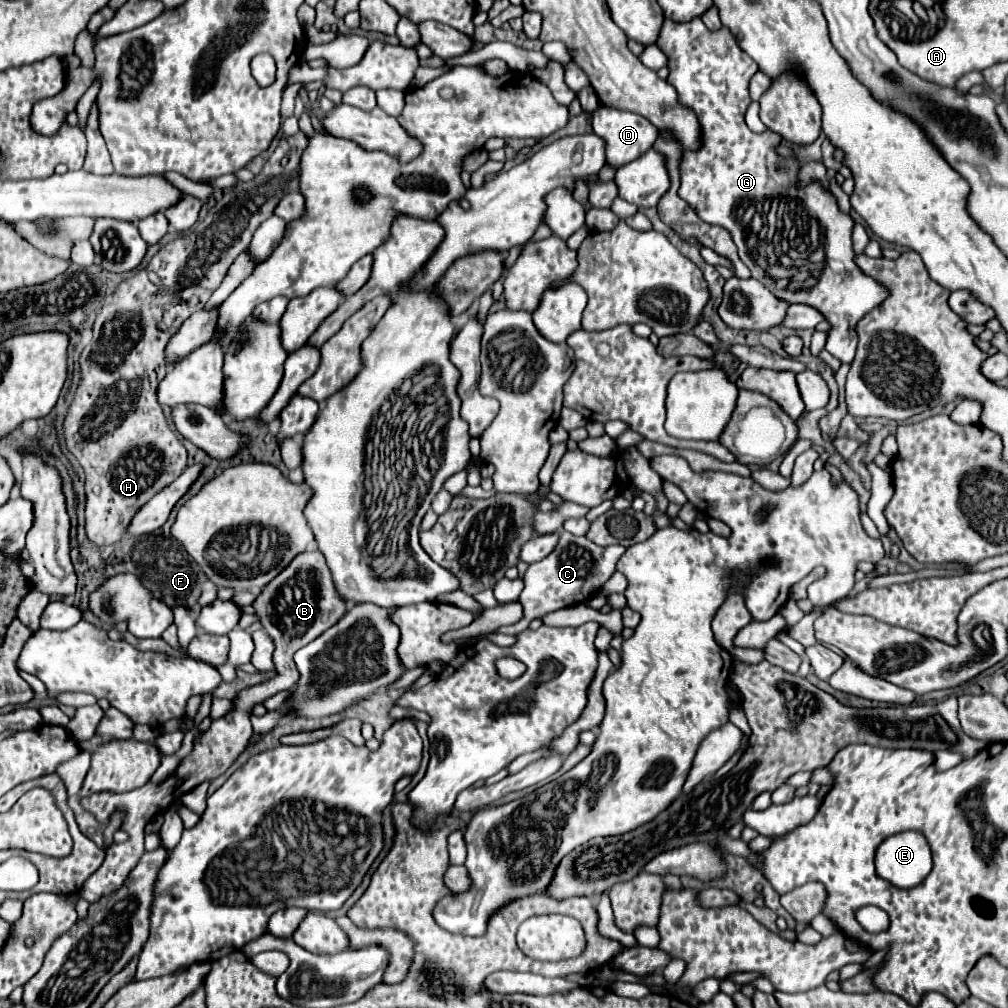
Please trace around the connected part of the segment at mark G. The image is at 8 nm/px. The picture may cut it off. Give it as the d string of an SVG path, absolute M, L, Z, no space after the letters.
M700 17L688 23L674 23L666 19L660 31L658 47L670 59L668 83L676 87L680 101L694 109L702 125L702 149L684 151L686 157L682 159L680 167L680 197L692 205L702 221L730 231L740 259L746 263L752 277L762 281L762 285L766 285L774 297L786 303L802 303L818 309L832 325L832 333L828 335L828 351L840 359L840 363L852 363L856 353L856 323L886 299L886 289L882 289L882 285L872 277L864 275L854 263L850 237L854 227L852 217L844 215L838 209L834 195L824 191L820 185L814 183L804 189L796 189L794 183L800 171L796 159L778 157L772 149L780 143L780 137L770 131L752 133L746 127L744 113L748 109L750 97L748 83L758 71L758 65L754 65L754 61L738 47L730 29L722 27L718 31L708 31Z

